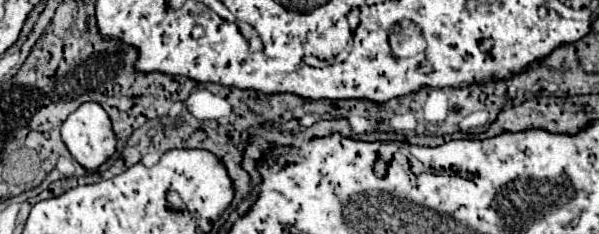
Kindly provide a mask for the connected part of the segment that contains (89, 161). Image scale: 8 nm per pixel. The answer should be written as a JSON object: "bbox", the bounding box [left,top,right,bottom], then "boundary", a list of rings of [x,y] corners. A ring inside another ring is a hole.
{"bbox":[61,102,117,172],"boundary":[[[95,102],[81,104],[61,126],[61,140],[65,142],[71,156],[87,170],[95,172],[101,164],[105,164],[117,152],[117,136],[111,128],[111,122],[105,122],[105,112]]]}

